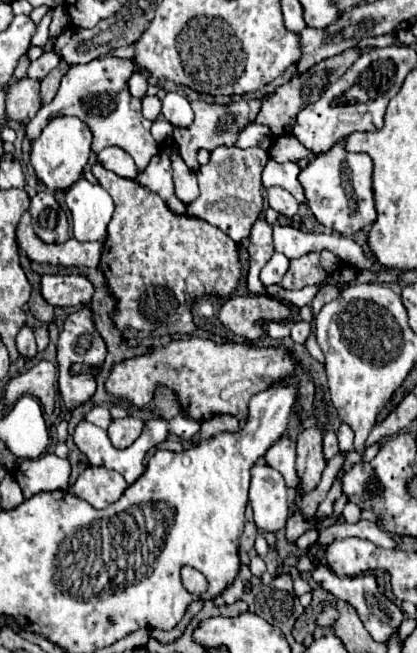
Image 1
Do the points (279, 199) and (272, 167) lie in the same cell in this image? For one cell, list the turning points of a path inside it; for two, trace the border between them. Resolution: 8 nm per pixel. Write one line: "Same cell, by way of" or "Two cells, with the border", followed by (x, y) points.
Two cells, with the border (267, 189), (273, 187), (283, 188), (284, 190), (290, 192), (292, 196), (294, 196), (296, 202), (298, 202), (299, 205)

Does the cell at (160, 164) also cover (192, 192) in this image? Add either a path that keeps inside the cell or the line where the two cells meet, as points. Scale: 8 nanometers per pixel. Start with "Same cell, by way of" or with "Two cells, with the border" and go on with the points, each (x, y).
Two cells, with the border (179, 153), (173, 153), (171, 155), (173, 181), (176, 196), (185, 205), (187, 205)

